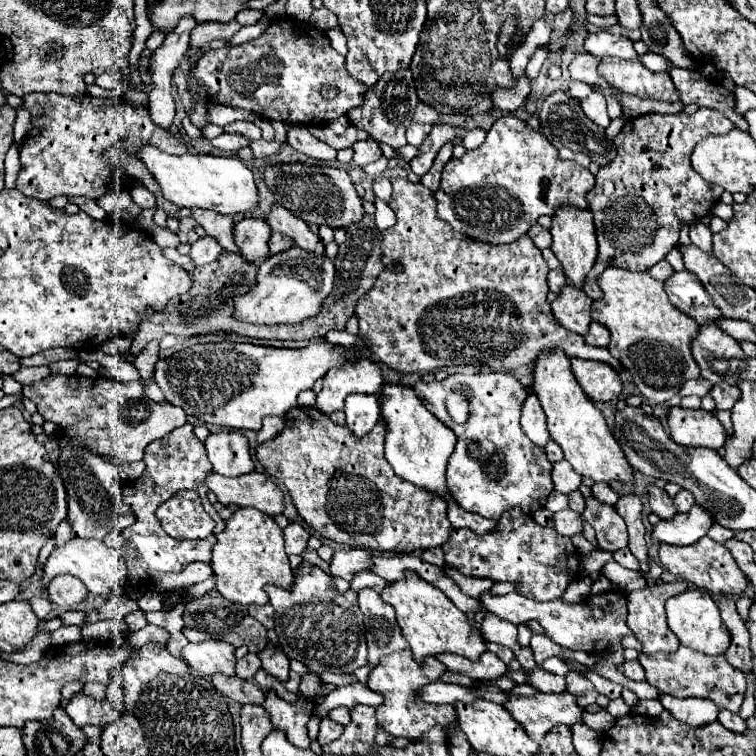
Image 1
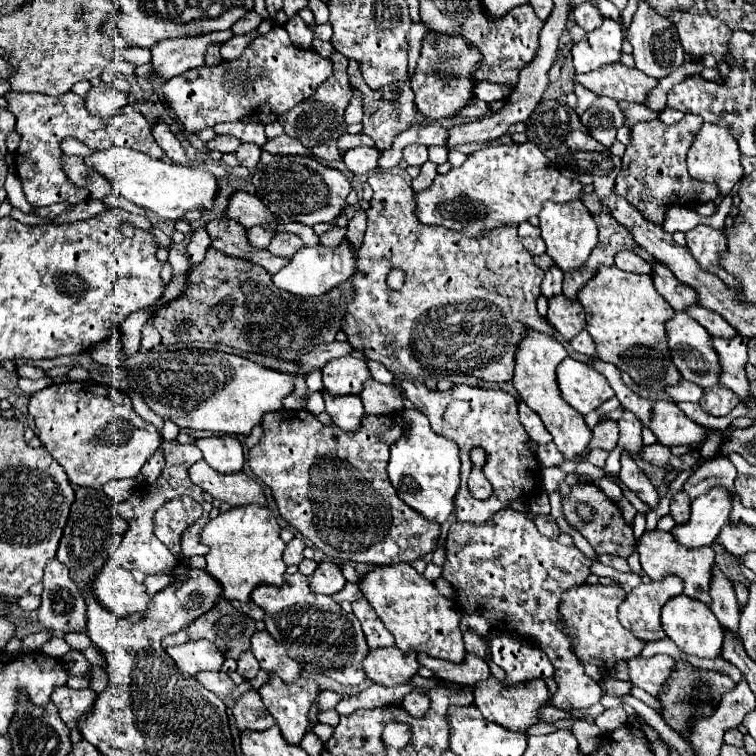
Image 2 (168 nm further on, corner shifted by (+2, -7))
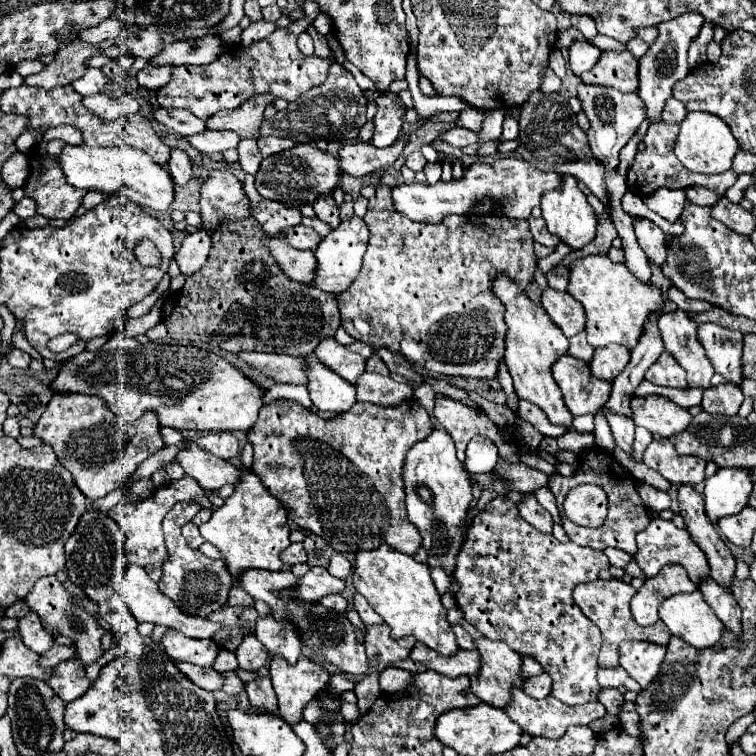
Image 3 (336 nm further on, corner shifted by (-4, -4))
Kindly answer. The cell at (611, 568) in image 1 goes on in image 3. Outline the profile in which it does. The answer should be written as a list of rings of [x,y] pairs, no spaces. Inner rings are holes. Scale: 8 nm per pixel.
[[[538,489],[534,495],[536,495],[538,503],[550,511],[552,519],[554,519],[556,523],[560,523],[560,515],[558,515],[558,509],[556,509],[556,499],[554,499],[554,495],[552,495],[548,489]]]

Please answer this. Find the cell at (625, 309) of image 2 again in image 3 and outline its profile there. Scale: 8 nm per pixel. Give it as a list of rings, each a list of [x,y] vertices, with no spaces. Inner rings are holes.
[[[590,255],[576,261],[572,267],[568,293],[584,305],[586,333],[592,347],[618,343],[632,351],[638,345],[650,315],[660,315],[664,309],[664,295],[654,283],[642,283],[628,271],[626,265],[612,263],[606,255]]]

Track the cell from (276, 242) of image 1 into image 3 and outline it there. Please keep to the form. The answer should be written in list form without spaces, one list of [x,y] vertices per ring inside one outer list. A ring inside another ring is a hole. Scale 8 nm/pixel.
[[[294,225],[286,231],[286,243],[296,247],[296,249],[310,249],[314,251],[316,249],[316,243],[320,243],[320,237],[314,229],[308,229],[304,225]]]

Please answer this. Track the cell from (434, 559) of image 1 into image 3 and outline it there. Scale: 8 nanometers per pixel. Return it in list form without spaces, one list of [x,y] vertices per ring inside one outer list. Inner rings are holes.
[[[442,567],[432,569],[432,581],[434,581],[434,585],[436,585],[436,589],[440,593],[444,593],[448,589],[448,585],[450,585],[450,579],[448,579],[448,575],[446,575],[446,571]]]

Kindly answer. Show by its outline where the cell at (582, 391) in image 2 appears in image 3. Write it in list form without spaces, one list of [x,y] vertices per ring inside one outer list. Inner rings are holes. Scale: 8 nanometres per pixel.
[[[572,355],[560,357],[558,363],[552,365],[552,375],[572,415],[596,413],[612,393],[612,383],[594,377],[588,363]]]

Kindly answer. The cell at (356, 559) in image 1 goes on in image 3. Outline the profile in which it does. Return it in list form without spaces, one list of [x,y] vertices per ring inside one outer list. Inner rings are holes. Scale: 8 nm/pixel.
[[[312,567],[300,579],[300,583],[294,589],[284,591],[284,597],[296,597],[296,599],[304,599],[304,601],[318,601],[324,595],[342,593],[344,589],[346,589],[346,579],[338,579],[338,577],[330,575],[326,567]]]

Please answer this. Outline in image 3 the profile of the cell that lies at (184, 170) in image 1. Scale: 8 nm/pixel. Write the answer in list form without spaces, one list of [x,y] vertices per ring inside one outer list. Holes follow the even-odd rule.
[[[66,145],[62,155],[58,157],[60,167],[64,169],[64,175],[70,185],[80,189],[96,189],[108,195],[122,195],[142,207],[154,209],[154,211],[166,211],[170,203],[174,201],[174,179],[172,175],[154,163],[148,153],[136,147],[102,147],[94,149],[88,145]]]

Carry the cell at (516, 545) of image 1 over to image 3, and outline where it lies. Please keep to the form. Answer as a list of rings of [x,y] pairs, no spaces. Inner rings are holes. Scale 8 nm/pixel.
[[[496,497],[490,501],[472,521],[468,535],[456,555],[454,577],[460,585],[456,593],[456,603],[462,609],[468,623],[488,639],[498,639],[508,643],[518,655],[536,657],[544,671],[552,677],[552,695],[566,705],[584,705],[598,699],[600,685],[596,681],[598,671],[598,651],[600,651],[600,629],[580,611],[572,599],[572,589],[578,583],[596,581],[602,569],[610,569],[608,559],[588,547],[576,543],[560,543],[554,535],[544,535],[526,523],[516,505],[510,499]]]

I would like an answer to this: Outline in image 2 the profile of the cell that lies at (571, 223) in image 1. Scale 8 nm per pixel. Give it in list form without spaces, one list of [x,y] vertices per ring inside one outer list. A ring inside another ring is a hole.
[[[570,200],[564,204],[546,202],[542,208],[542,214],[538,214],[538,218],[540,218],[542,240],[546,242],[546,248],[548,248],[546,252],[550,254],[554,264],[558,268],[562,268],[564,272],[578,270],[580,266],[584,266],[590,252],[598,244],[598,230],[594,226],[594,220],[590,218],[586,206],[582,204],[582,200]]]

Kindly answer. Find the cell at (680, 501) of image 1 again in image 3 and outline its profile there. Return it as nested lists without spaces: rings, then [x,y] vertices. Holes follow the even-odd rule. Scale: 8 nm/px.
[[[680,485],[678,489],[678,503],[680,503],[680,515],[684,517],[686,531],[690,537],[698,543],[698,547],[706,553],[712,579],[724,587],[732,589],[732,577],[734,577],[734,557],[722,537],[718,535],[716,527],[710,523],[710,519],[704,515],[704,499],[692,485]]]

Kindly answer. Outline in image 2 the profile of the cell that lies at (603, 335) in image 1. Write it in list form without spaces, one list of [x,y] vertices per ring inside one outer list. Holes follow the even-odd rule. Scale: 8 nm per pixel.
[[[582,330],[576,338],[572,338],[572,340],[570,340],[570,346],[572,346],[576,352],[580,352],[580,354],[584,354],[584,356],[590,356],[590,358],[596,354],[594,340],[590,338],[588,330]]]

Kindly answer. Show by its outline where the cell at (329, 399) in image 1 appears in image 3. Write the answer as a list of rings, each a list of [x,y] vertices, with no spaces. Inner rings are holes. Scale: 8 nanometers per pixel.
[[[324,339],[314,353],[322,365],[338,373],[348,383],[356,383],[366,371],[366,359],[358,353],[348,353],[336,339]]]

